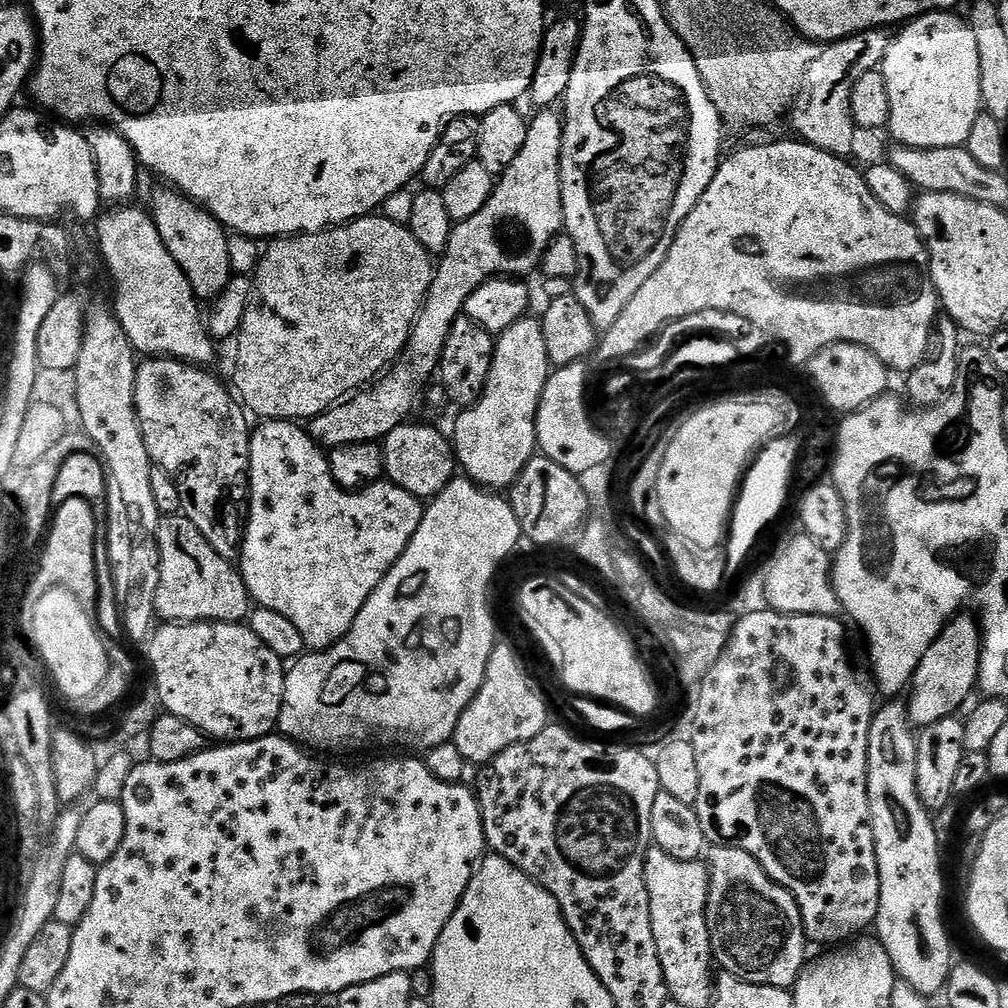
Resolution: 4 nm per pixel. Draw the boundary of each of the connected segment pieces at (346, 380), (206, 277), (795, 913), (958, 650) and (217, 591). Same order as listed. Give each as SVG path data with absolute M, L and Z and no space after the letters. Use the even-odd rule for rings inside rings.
M383 214L361 216L359 220L352 220L349 224L341 224L334 228L326 228L322 232L305 232L299 236L273 239L263 249L256 271L251 277L252 293L250 294L250 302L246 306L246 314L242 318L242 326L238 333L238 339L235 341L235 344L237 343L237 389L235 388L235 391L238 393L241 405L253 417L255 417L254 415L260 416L261 421L310 422L315 416L327 412L333 404L341 403L349 394L371 385L379 377L376 375L384 367L387 369L408 347L408 339L412 333L412 328L416 324L420 309L424 306L424 299L428 297L433 275L434 258L424 249L422 242L418 242L418 238L414 238L414 234L409 230L407 224L394 222L389 216Z
M160 186L153 194L150 215L154 226L158 226L158 234L162 234L162 242L166 242L166 250L170 250L170 258L182 266L182 274L186 274L197 300L211 302L220 296L234 275L230 266L229 233L224 225L171 186Z
M716 846L707 853L706 863L710 878L706 922L710 930L713 961L719 967L721 964L727 975L737 976L746 982L791 989L806 963L806 933L796 899L782 885L773 882L764 872L764 867L750 854L746 854L746 850Z
M960 614L949 620L948 625L940 631L939 638L930 645L918 662L916 672L912 676L910 691L907 693L908 700L906 699L908 723L917 729L945 720L947 716L956 716L959 708L964 703L969 703L968 695L977 691L982 628L971 618L973 619L971 615Z
M168 514L163 517L156 531L156 541L160 547L160 581L156 591L156 616L161 621L174 624L238 624L247 621L250 615L250 597L244 577L234 567L233 561L224 560L202 538L198 526L183 514Z

